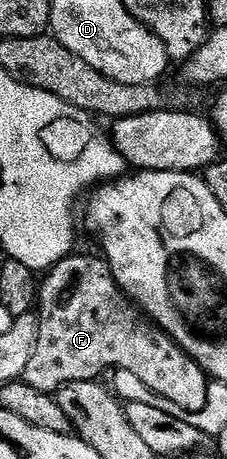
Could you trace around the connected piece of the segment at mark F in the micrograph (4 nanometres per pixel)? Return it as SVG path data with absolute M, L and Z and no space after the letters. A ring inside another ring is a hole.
M72 255L61 263L46 270L45 276L38 286L37 316L39 330L33 359L29 359L29 367L25 367L21 381L34 391L58 394L67 386L78 381L93 381L102 378L102 373L124 369L133 371L137 378L145 383L156 396L164 396L175 403L179 411L187 415L201 413L209 405L209 378L199 364L177 344L168 333L163 332L154 321L141 312L138 305L120 289L110 265L102 256L78 257Z

